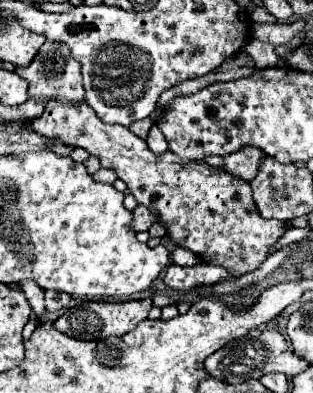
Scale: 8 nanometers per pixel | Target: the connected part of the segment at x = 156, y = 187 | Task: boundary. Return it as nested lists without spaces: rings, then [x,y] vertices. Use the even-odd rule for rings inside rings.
[[[50,102],[50,104],[46,104],[44,114],[40,118],[32,120],[30,130],[36,134],[44,134],[46,138],[56,138],[68,146],[80,146],[80,148],[88,150],[92,156],[98,156],[100,164],[104,168],[114,170],[118,174],[118,178],[126,182],[128,192],[134,194],[138,204],[142,204],[148,210],[158,214],[158,222],[166,228],[166,238],[174,246],[188,248],[196,256],[200,256],[206,264],[222,266],[224,270],[228,270],[234,276],[254,272],[266,260],[270,248],[288,230],[292,230],[292,228],[288,228],[288,224],[284,220],[266,220],[260,216],[260,212],[254,204],[254,198],[252,198],[250,182],[244,182],[226,170],[212,168],[206,162],[196,162],[196,160],[182,162],[170,150],[166,150],[164,154],[154,154],[154,152],[150,152],[148,144],[142,138],[138,138],[136,134],[132,134],[128,128],[116,126],[116,124],[110,126],[110,124],[100,122],[100,118],[96,118],[96,112],[92,112],[92,108],[86,102],[72,104],[72,106],[62,104],[62,102]]]

